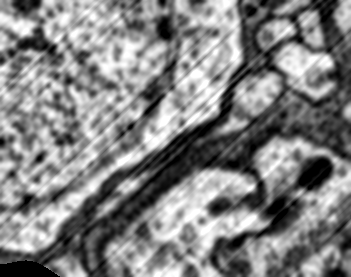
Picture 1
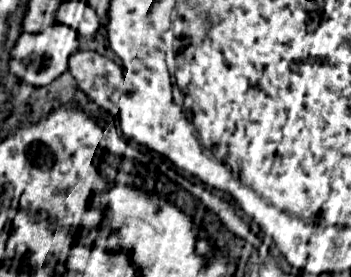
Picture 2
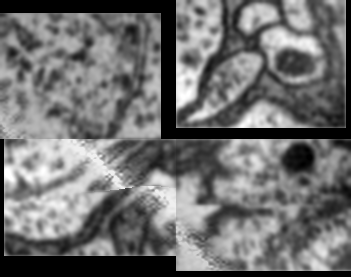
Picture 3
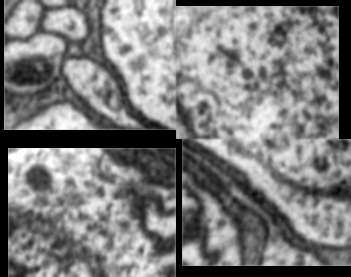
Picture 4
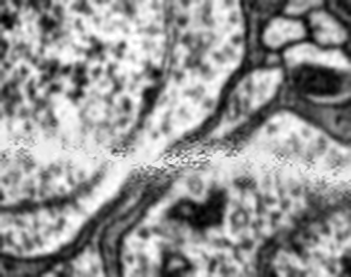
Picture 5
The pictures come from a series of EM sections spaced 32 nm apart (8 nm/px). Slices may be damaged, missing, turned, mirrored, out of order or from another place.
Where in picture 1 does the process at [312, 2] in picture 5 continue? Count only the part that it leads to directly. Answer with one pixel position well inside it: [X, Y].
[285, 9]

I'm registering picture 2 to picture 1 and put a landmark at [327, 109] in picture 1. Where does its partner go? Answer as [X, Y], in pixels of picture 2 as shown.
[29, 93]

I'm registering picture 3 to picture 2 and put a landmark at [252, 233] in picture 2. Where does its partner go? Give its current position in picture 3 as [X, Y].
[116, 201]

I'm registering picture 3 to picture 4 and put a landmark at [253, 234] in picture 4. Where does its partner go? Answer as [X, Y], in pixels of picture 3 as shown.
[127, 229]

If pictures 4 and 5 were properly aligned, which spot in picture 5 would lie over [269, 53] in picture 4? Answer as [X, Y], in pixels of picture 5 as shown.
[59, 48]

